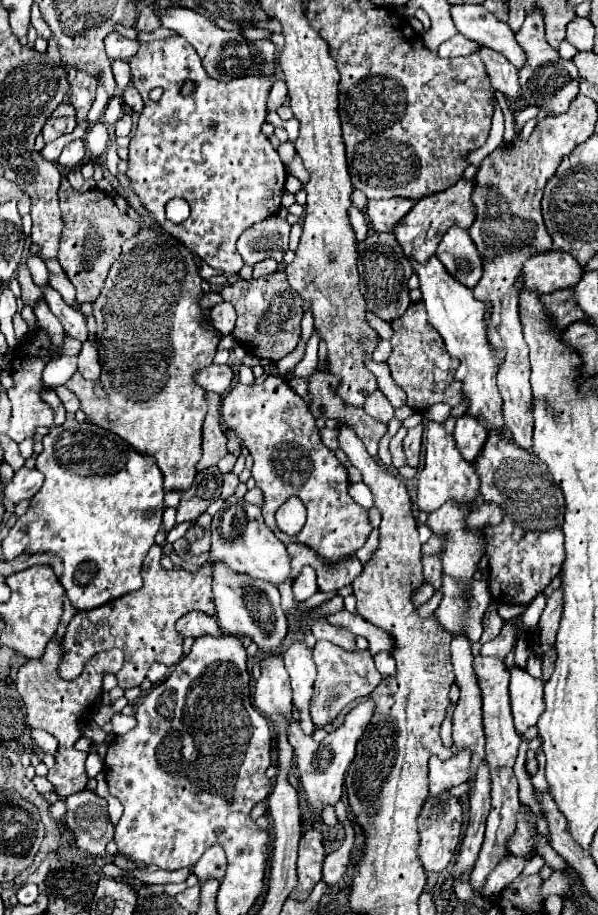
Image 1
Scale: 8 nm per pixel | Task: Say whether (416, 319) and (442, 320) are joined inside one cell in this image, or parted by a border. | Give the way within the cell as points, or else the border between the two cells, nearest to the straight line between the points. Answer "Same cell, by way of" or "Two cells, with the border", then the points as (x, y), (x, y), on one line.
Two cells, with the border (421, 301), (424, 303), (428, 322), (442, 335), (449, 355), (459, 360), (455, 377), (462, 383), (461, 391), (464, 397)

